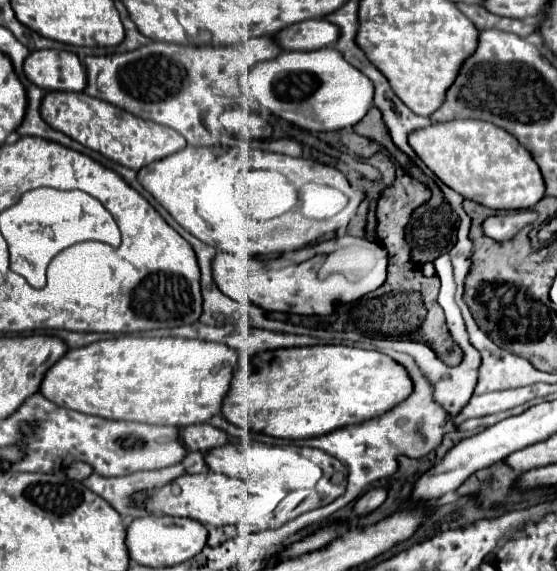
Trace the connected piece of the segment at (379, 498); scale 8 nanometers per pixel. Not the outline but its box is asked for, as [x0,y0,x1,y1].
[353,487,387,517]

